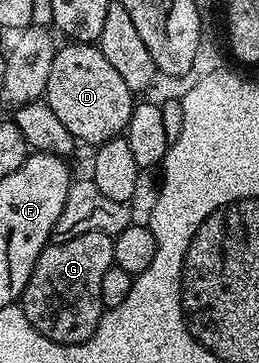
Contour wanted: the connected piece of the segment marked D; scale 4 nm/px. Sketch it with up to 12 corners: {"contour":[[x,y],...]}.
{"contour":[[67,42],[45,102],[76,141],[122,137],[133,94],[95,44]]}

